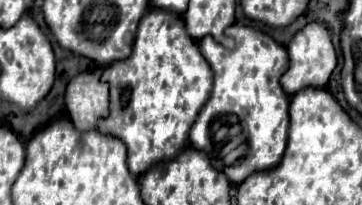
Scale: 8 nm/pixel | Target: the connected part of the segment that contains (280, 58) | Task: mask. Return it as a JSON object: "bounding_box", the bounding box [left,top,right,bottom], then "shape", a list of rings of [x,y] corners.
{"bounding_box":[190,23,290,183],"shape":[[[234,23],[224,35],[234,41],[234,47],[228,49],[214,37],[198,41],[200,53],[214,71],[214,89],[190,129],[190,145],[204,151],[212,165],[224,171],[232,183],[242,183],[254,171],[276,167],[284,155],[290,101],[280,85],[280,77],[288,67],[288,55],[284,45],[248,25]]]}

